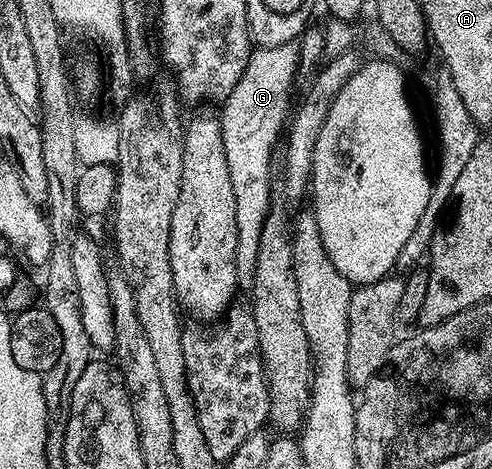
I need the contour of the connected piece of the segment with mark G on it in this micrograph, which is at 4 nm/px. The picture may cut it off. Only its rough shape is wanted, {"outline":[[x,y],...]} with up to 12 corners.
{"outline":[[258,47],[219,114],[250,281],[272,205],[271,160],[301,66]]}

